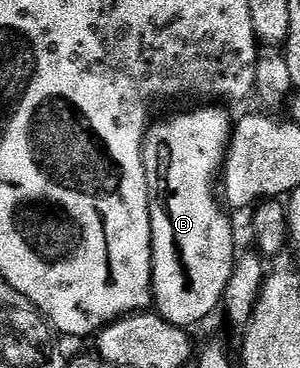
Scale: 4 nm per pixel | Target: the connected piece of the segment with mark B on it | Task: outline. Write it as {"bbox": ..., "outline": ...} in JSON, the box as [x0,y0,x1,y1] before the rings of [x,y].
{"bbox":[142,105,236,329],"outline":[[[202,105],[199,111],[186,111],[183,115],[174,115],[171,119],[162,119],[151,122],[147,133],[146,142],[142,144],[142,160],[146,170],[146,184],[150,194],[150,224],[152,225],[152,303],[157,314],[167,319],[172,325],[183,329],[193,328],[193,323],[202,323],[214,310],[219,310],[225,297],[225,289],[228,287],[229,278],[232,277],[236,252],[234,253],[234,227],[230,224],[231,216],[224,210],[219,196],[216,194],[216,176],[221,172],[226,157],[226,148],[230,145],[232,134],[232,118],[226,111],[221,111],[218,105]]]}

